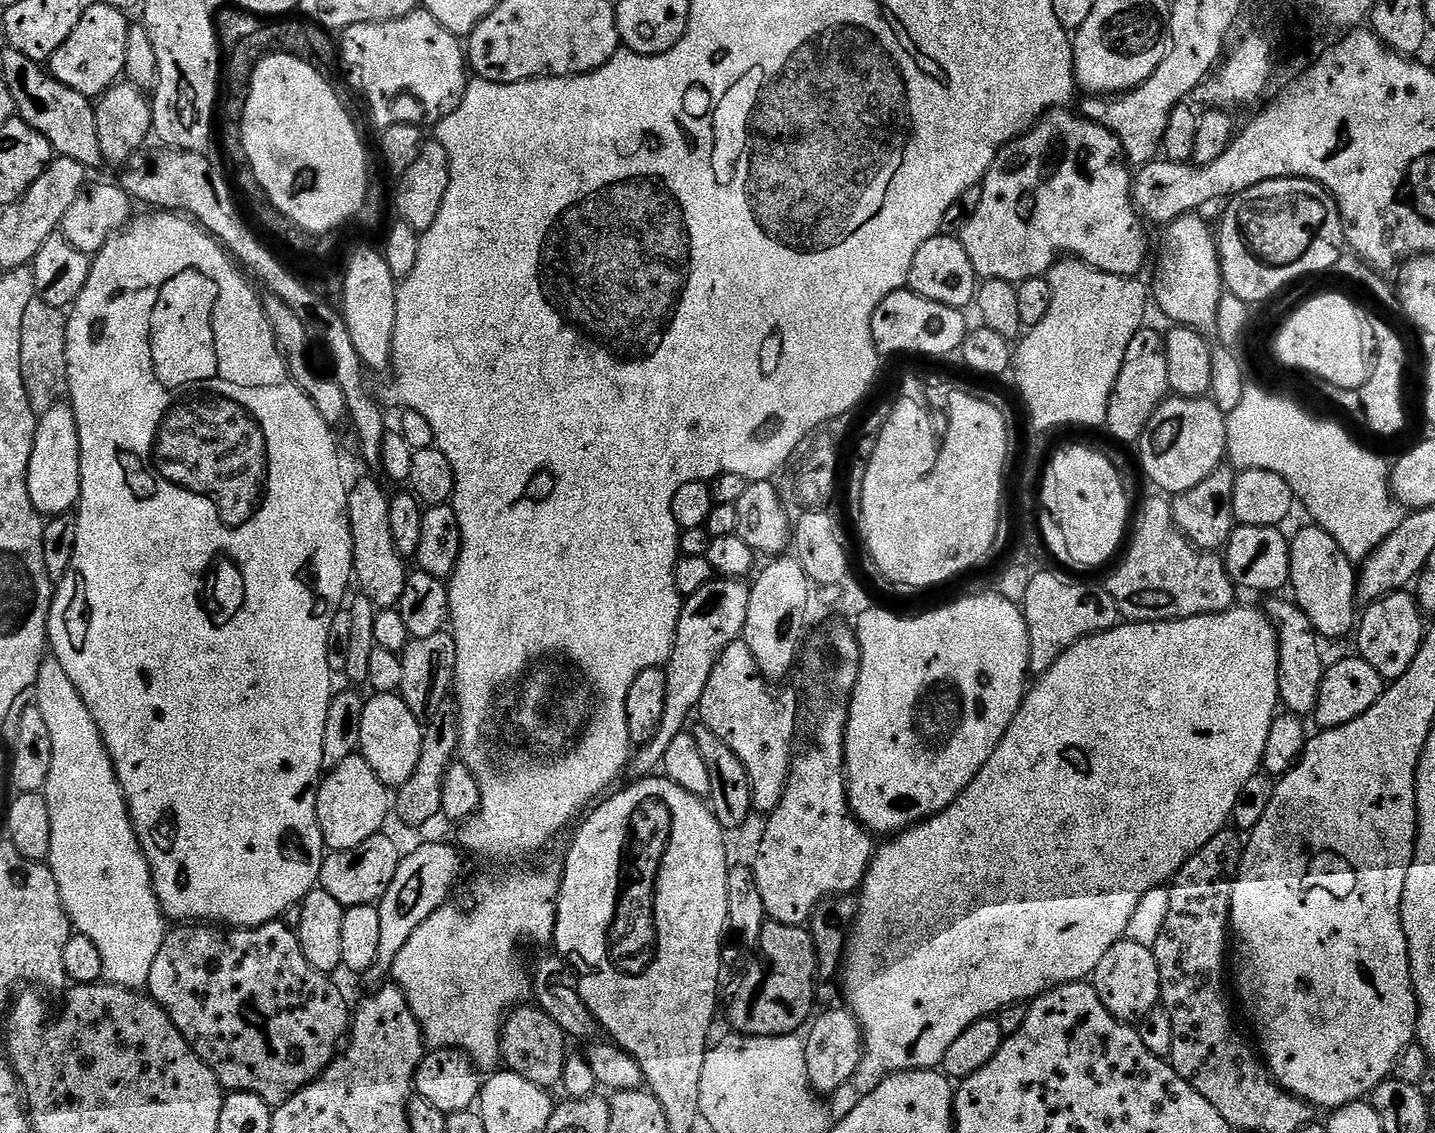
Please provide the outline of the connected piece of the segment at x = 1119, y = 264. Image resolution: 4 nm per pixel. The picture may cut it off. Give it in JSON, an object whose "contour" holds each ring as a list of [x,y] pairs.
{"contour":[[[1061,106],[1044,113],[1032,128],[1022,136],[1017,136],[1011,140],[1002,151],[996,153],[994,162],[990,170],[985,174],[980,189],[982,190],[982,203],[978,210],[974,210],[974,218],[966,222],[958,239],[970,257],[970,266],[974,266],[977,277],[984,280],[1005,280],[1014,285],[1020,285],[1026,279],[1036,277],[1047,277],[1048,272],[1055,266],[1057,260],[1061,258],[1075,258],[1102,270],[1106,274],[1115,276],[1131,276],[1133,278],[1141,275],[1140,271],[1144,268],[1144,263],[1148,260],[1148,236],[1144,233],[1145,225],[1142,223],[1142,217],[1132,198],[1133,173],[1122,155],[1120,139],[1108,128],[1101,124],[1096,124],[1093,120],[1085,120],[1083,115],[1076,116],[1067,107]]]}

